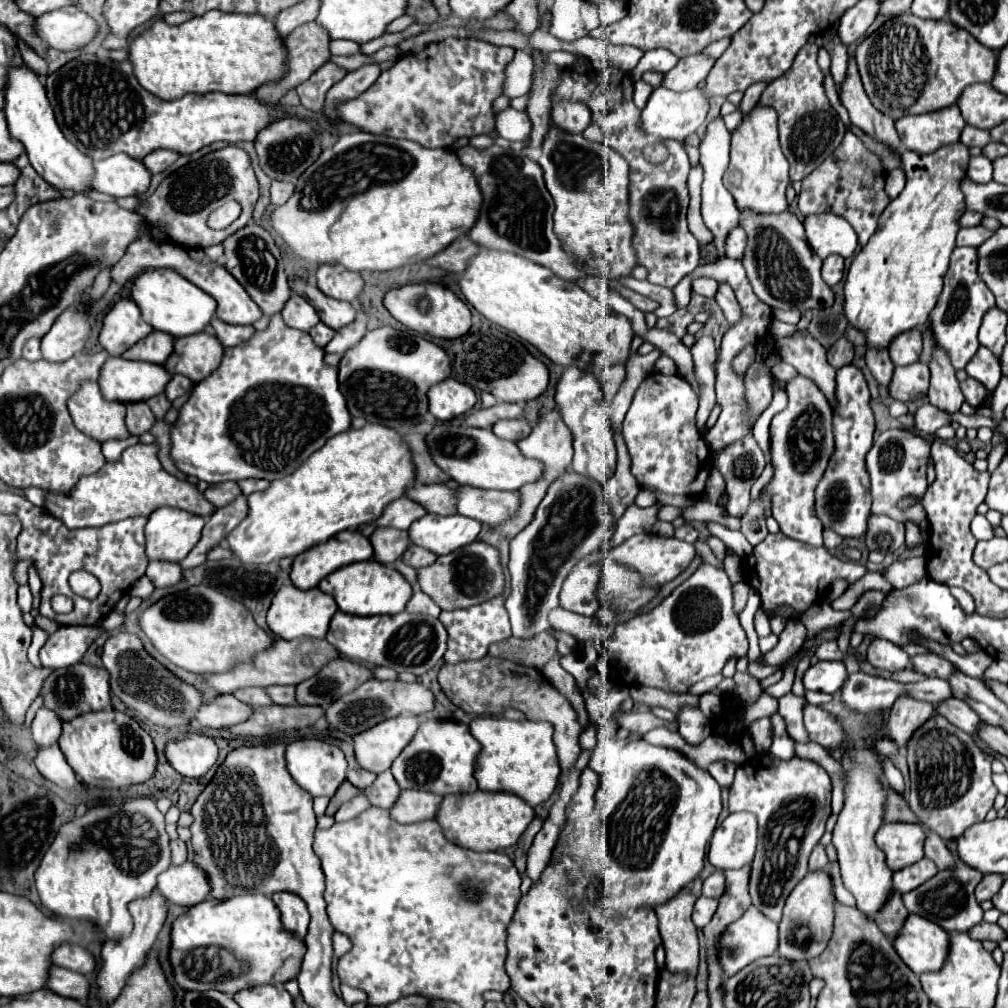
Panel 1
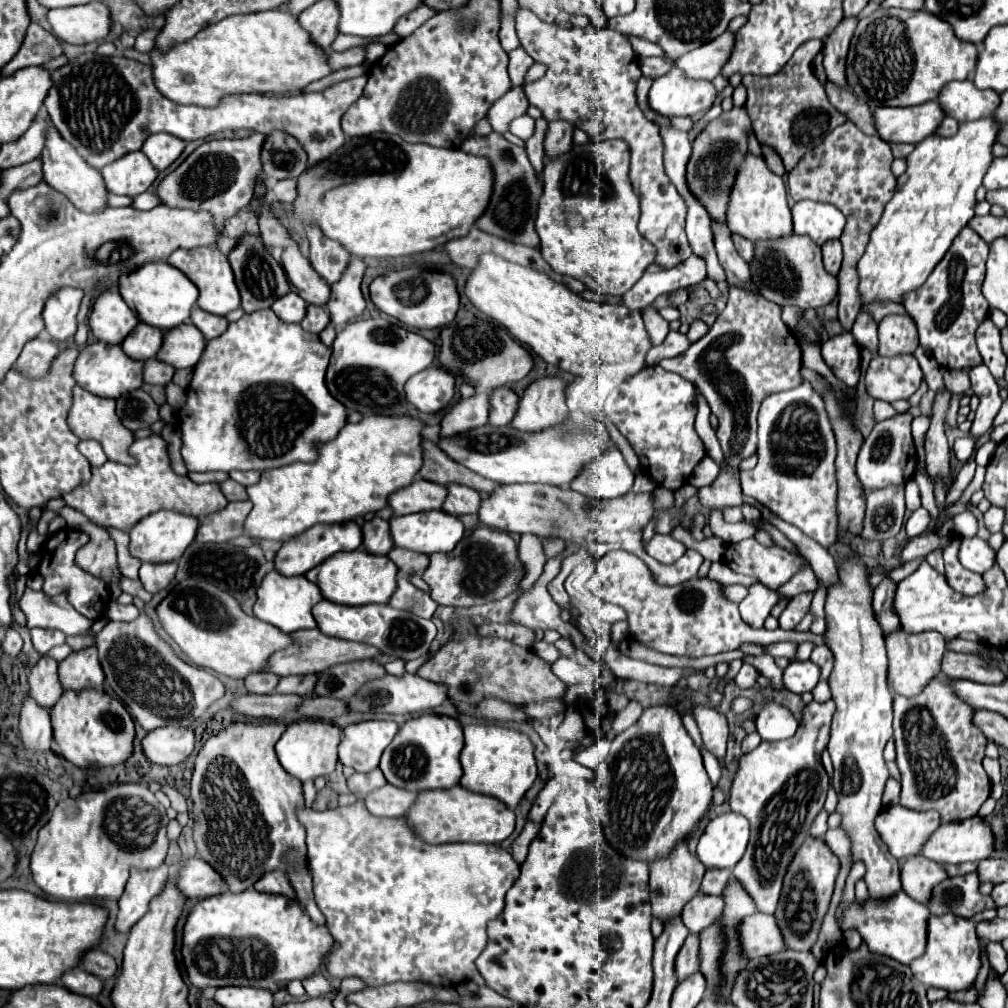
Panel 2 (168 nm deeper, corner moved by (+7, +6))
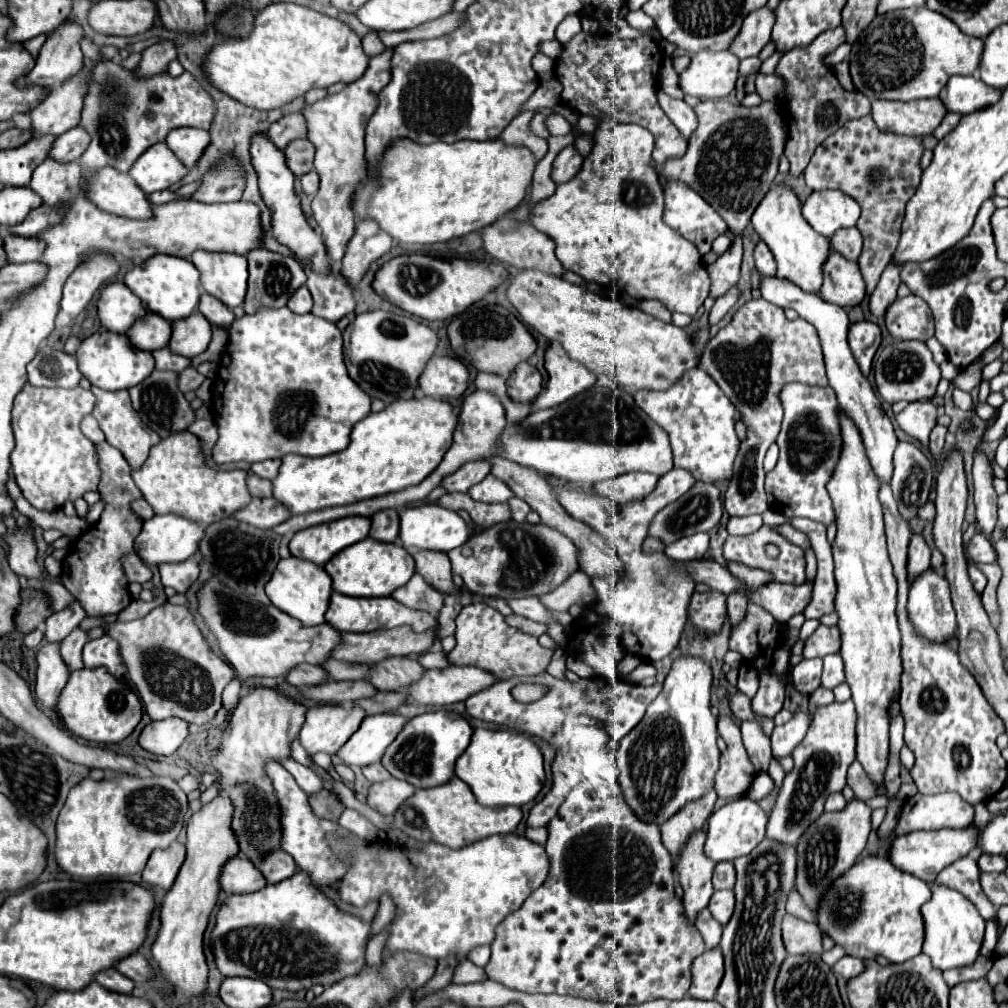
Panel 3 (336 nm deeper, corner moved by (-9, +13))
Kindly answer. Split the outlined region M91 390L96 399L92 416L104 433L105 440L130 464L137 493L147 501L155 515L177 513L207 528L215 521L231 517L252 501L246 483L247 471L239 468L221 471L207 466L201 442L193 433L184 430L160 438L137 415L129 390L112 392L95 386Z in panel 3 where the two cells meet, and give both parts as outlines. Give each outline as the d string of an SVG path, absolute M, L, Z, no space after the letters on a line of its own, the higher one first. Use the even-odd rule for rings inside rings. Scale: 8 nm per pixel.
M92 386L91 390L96 399L91 414L104 433L105 440L124 456L124 459L133 470L139 469L148 459L151 447L161 441L160 436L149 427L146 427L137 415L136 410L132 407L129 390L112 392L95 386Z
M188 430L161 438L151 447L144 464L132 470L131 476L139 497L147 501L155 515L177 513L205 528L231 517L253 499L246 483L247 471L239 468L221 471L207 466L200 440Z

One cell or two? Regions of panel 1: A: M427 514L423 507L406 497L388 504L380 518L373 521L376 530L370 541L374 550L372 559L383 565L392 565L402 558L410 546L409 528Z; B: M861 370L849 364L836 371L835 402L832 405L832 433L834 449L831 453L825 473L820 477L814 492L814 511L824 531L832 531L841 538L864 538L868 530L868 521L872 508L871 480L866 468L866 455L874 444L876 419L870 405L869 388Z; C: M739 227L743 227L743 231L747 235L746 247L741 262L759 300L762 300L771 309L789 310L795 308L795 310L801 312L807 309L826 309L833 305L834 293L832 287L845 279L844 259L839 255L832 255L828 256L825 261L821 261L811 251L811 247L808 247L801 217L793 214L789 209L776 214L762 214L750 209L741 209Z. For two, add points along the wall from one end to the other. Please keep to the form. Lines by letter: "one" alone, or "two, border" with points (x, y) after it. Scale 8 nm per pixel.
A: two, border (377, 528), (392, 527), (407, 531)
B: one
C: two, border (822, 261), (821, 277), (831, 287)

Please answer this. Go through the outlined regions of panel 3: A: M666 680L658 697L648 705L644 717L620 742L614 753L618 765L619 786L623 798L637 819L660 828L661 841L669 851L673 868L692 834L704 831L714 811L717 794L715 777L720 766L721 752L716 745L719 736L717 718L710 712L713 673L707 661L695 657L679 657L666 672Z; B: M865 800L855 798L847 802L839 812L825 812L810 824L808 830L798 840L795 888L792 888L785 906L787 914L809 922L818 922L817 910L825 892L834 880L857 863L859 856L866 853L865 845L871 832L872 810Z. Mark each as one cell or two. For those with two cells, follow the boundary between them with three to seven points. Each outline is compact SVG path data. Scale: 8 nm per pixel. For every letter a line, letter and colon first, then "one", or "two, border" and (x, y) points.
A: two, border (714, 790), (712, 789), (697, 800), (686, 804), (660, 828)
B: two, border (795, 887), (795, 890), (813, 914), (813, 921)

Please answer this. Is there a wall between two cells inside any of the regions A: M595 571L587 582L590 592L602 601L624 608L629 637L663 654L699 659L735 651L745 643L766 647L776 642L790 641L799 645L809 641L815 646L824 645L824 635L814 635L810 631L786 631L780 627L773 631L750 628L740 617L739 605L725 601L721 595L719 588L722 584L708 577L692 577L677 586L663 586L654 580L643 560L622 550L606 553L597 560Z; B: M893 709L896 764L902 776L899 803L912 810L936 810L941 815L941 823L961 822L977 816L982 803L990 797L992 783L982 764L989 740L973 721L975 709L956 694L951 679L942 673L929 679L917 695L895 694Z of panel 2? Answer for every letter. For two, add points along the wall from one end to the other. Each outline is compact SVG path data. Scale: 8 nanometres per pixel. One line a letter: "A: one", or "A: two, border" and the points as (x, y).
A: one
B: one

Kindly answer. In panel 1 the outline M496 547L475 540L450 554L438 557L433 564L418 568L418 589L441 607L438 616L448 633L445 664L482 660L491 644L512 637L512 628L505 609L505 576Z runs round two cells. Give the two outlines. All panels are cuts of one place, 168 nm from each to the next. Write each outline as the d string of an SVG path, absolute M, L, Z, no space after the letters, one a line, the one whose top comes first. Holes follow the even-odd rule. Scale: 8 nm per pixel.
M475 540L450 554L438 557L429 566L418 568L418 589L431 597L441 607L441 611L482 604L486 600L491 600L491 598L505 593L506 580L499 560L496 547L484 541Z
M502 593L491 600L476 606L441 611L438 619L448 633L445 664L467 663L470 660L482 660L488 655L491 644L503 642L512 637L512 628L505 609L506 594Z

